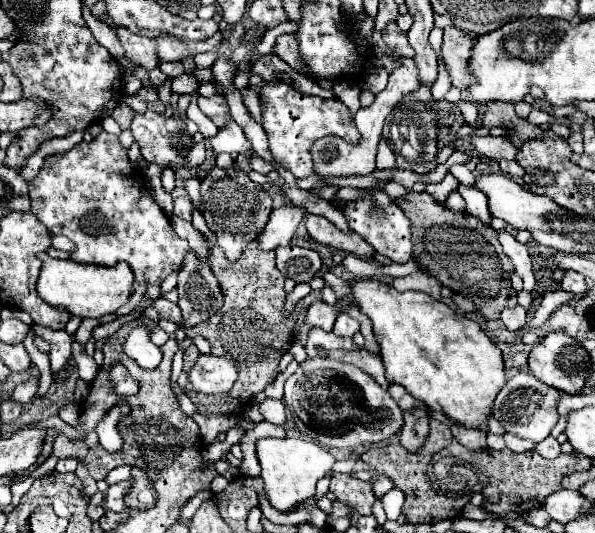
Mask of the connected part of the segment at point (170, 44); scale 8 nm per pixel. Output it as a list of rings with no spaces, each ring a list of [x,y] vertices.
[[[216,32],[214,36],[202,42],[190,42],[174,36],[156,36],[154,40],[156,40],[156,56],[160,62],[182,62],[200,52],[210,52],[214,46],[222,44],[226,38],[222,32]]]

